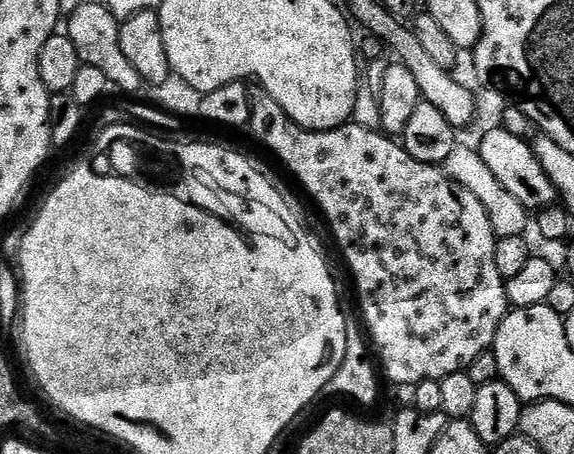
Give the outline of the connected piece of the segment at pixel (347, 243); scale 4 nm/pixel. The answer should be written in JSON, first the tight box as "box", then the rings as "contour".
{"box":[248,97,508,389],"contour":[[[262,97],[259,103],[257,100],[253,104],[248,131],[251,131],[302,182],[303,189],[314,198],[315,205],[322,210],[322,215],[326,218],[326,223],[330,226],[330,231],[334,234],[334,239],[338,242],[338,247],[342,250],[347,265],[350,266],[350,275],[354,278],[355,289],[358,290],[358,303],[362,306],[363,320],[361,319],[361,322],[364,324],[369,342],[380,360],[380,367],[385,378],[387,375],[392,382],[403,383],[406,389],[413,388],[414,384],[420,381],[432,381],[433,379],[440,381],[452,373],[465,371],[472,365],[472,361],[476,361],[476,357],[480,357],[480,353],[493,348],[494,338],[508,310],[506,280],[502,278],[500,269],[496,269],[498,239],[495,236],[492,221],[488,217],[484,205],[480,205],[480,201],[476,201],[476,196],[468,193],[468,189],[464,189],[464,185],[449,179],[441,166],[416,161],[406,152],[401,142],[395,141],[381,130],[369,131],[357,125],[347,125],[331,131],[309,131],[296,125],[296,121],[289,119],[284,113],[284,109],[280,109],[278,102],[269,97]]]}

